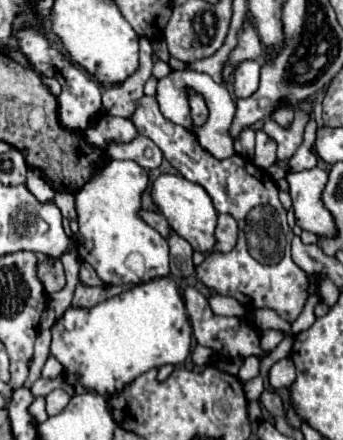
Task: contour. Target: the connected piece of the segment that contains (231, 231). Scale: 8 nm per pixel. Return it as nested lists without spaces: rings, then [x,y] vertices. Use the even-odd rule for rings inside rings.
[[[220,214],[218,216],[218,224],[214,230],[214,238],[216,238],[216,246],[214,250],[220,252],[230,252],[238,240],[238,224],[232,216],[228,214]]]

